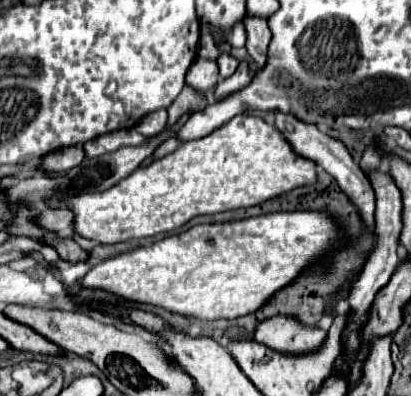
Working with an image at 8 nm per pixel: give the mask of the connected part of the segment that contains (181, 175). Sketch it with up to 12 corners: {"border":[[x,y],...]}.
{"border":[[238,115],[106,191],[46,207],[112,245],[316,183]]}

